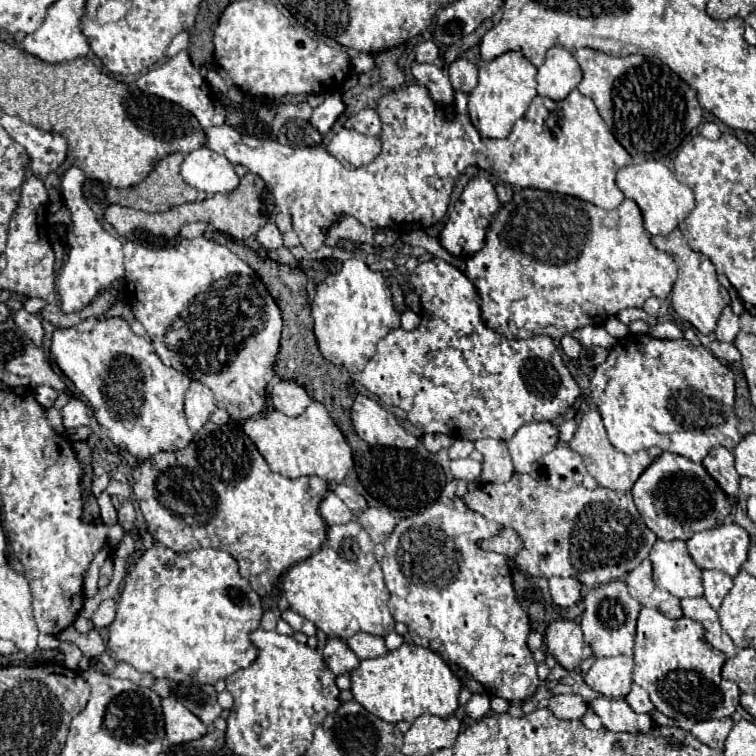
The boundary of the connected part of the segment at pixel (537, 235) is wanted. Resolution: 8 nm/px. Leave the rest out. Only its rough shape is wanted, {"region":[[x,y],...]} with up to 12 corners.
{"region":[[518,189],[466,259],[484,323],[556,343],[666,299],[632,199]]}

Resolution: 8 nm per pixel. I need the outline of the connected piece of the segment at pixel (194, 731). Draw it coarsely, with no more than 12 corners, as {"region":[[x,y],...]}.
{"region":[[162,699],[170,745],[206,735],[200,723],[176,699]]}

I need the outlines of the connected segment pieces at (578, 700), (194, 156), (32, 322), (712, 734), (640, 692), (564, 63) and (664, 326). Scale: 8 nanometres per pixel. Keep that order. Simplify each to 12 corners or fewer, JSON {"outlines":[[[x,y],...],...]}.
{"outlines":[[[554,695],[548,709],[558,719],[580,719],[588,703],[580,695]],[[200,147],[180,175],[206,195],[230,193],[238,175],[224,155]],[[20,309],[14,315],[18,329],[38,347],[42,345],[42,323],[36,315]],[[730,717],[698,721],[690,733],[722,751],[734,721]],[[636,683],[626,695],[628,703],[636,713],[652,713],[648,693]],[[556,45],[538,67],[538,95],[564,99],[582,79],[570,51]],[[670,321],[650,327],[658,339],[680,339],[684,333]]]}

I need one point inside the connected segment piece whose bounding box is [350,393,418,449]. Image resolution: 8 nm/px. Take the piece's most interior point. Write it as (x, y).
(374, 424)

